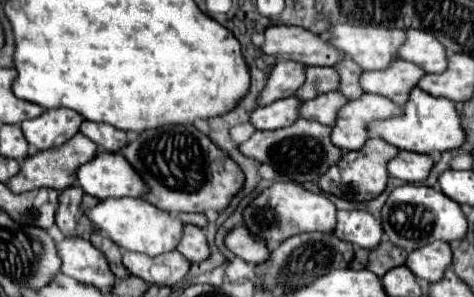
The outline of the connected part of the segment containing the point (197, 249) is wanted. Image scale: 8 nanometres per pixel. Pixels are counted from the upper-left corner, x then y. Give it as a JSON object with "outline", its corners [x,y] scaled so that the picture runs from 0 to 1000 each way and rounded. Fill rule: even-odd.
{"outline":[[[390,758],[386,764],[386,798],[373,825],[373,845],[382,859],[390,859],[403,886],[420,886],[420,879],[437,872],[441,865],[441,832],[437,832],[432,791],[428,791],[428,771],[411,764],[411,758]]]}

